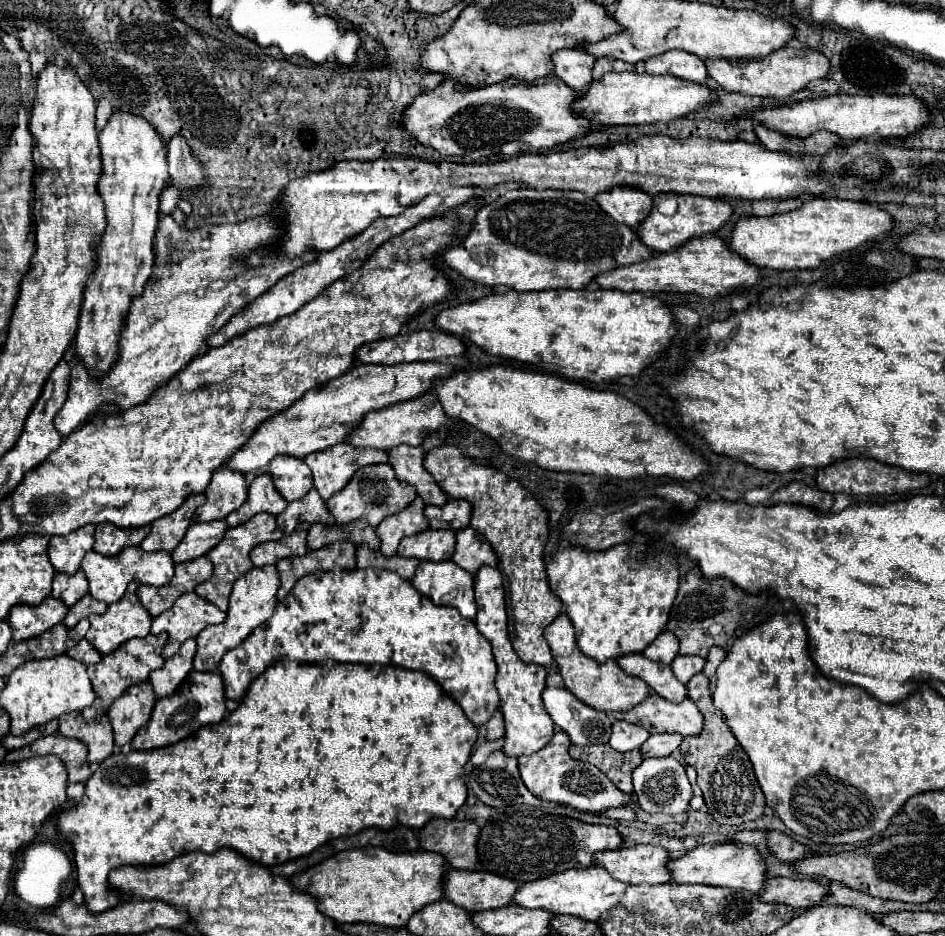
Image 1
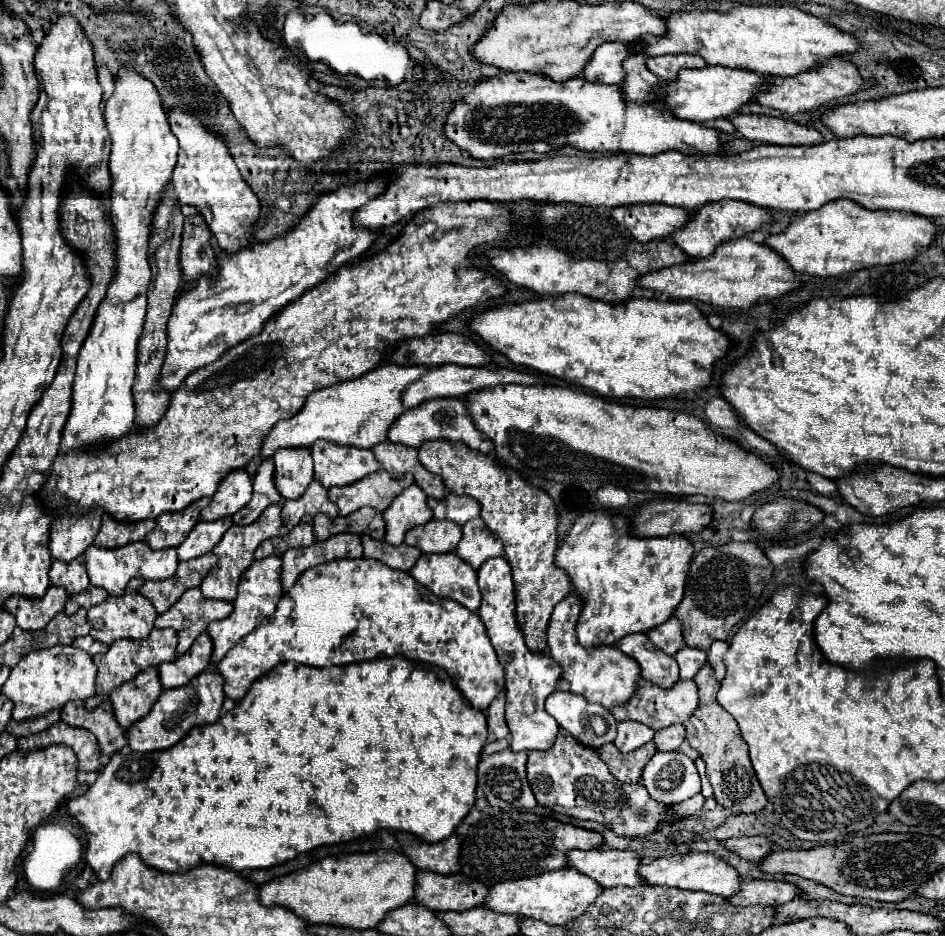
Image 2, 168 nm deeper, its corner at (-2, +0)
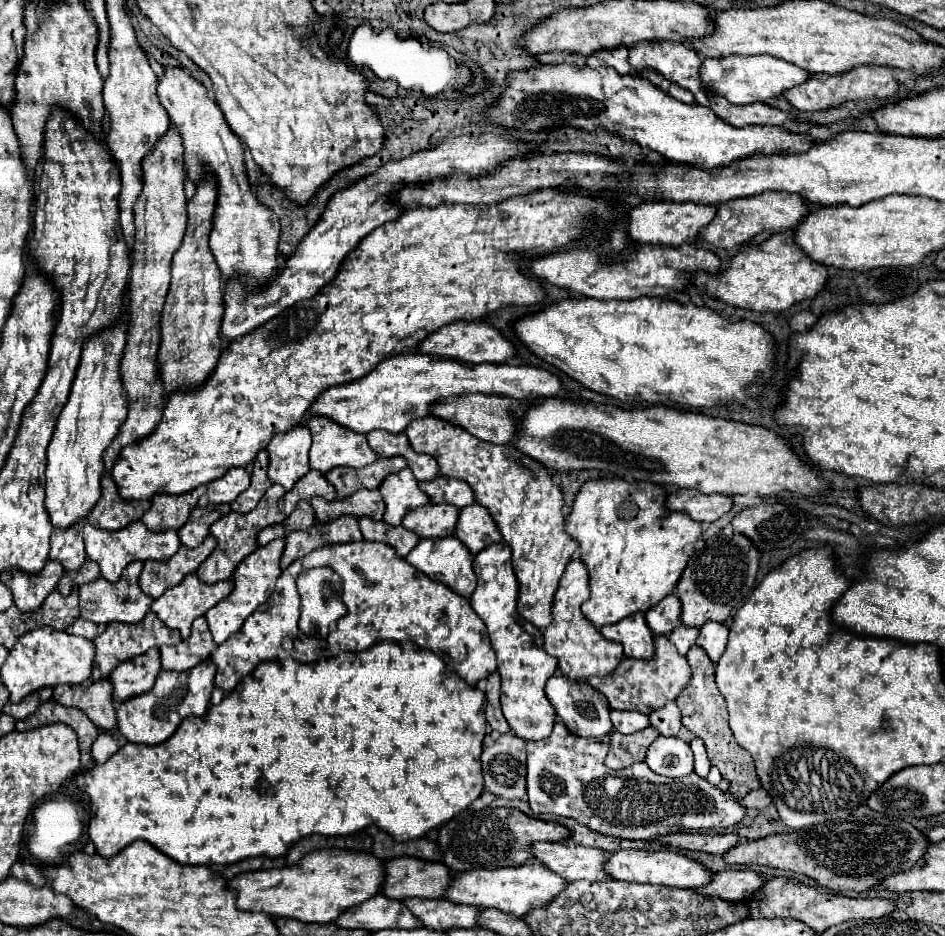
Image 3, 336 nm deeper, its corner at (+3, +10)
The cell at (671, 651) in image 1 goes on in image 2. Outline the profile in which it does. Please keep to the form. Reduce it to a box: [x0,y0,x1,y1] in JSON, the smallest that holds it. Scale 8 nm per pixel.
[648,616,684,656]

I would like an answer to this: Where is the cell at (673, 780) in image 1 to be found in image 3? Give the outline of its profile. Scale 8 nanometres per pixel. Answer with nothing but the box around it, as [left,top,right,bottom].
[645,736,693,778]

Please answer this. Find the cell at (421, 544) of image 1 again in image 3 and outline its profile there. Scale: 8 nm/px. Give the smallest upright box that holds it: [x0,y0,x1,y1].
[403,504,459,538]

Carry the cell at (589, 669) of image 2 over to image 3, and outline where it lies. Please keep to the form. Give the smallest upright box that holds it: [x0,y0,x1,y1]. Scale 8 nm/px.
[543,558,623,680]

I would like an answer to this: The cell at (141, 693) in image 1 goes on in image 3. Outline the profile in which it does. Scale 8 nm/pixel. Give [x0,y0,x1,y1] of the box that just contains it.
[109,648,161,702]

